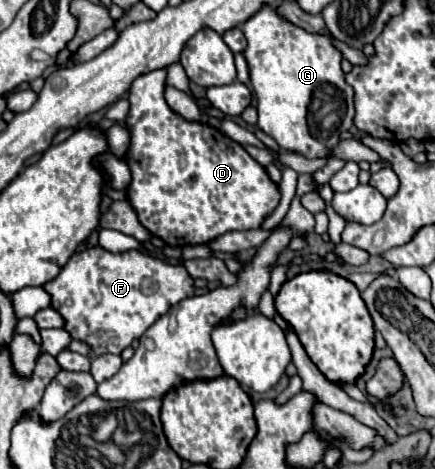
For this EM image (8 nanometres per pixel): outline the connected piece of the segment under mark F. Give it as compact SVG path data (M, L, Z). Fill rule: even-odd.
M101 246L73 254L61 268L61 274L41 288L51 296L51 308L65 320L63 328L69 336L85 342L93 356L121 354L173 304L197 294L193 278L183 266L171 266L139 250L113 254ZM135 262L141 262L141 266ZM145 284L151 288L147 290Z

